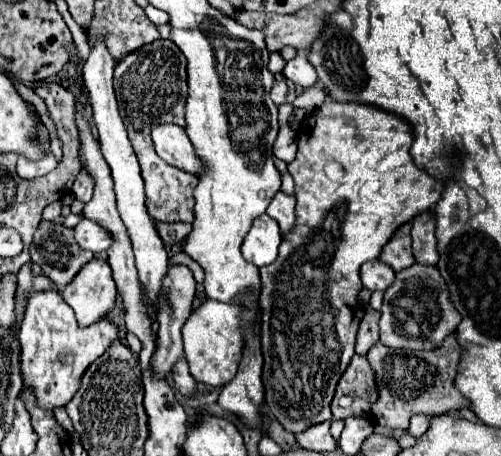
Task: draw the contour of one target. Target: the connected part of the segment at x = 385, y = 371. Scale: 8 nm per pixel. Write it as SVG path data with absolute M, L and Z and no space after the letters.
M448 335L448 339L444 339L442 345L430 351L390 349L378 341L374 343L374 347L370 347L366 357L376 375L378 385L378 401L370 409L378 425L390 429L408 429L408 421L412 415L422 413L434 417L468 407L468 399L462 399L462 395L454 387L456 363L460 359L454 335Z

